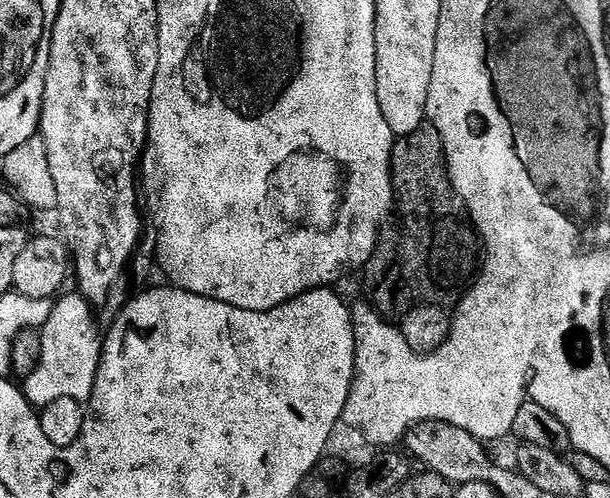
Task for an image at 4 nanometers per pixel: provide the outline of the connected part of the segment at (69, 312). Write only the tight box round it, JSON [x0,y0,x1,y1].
[21,293,101,409]

